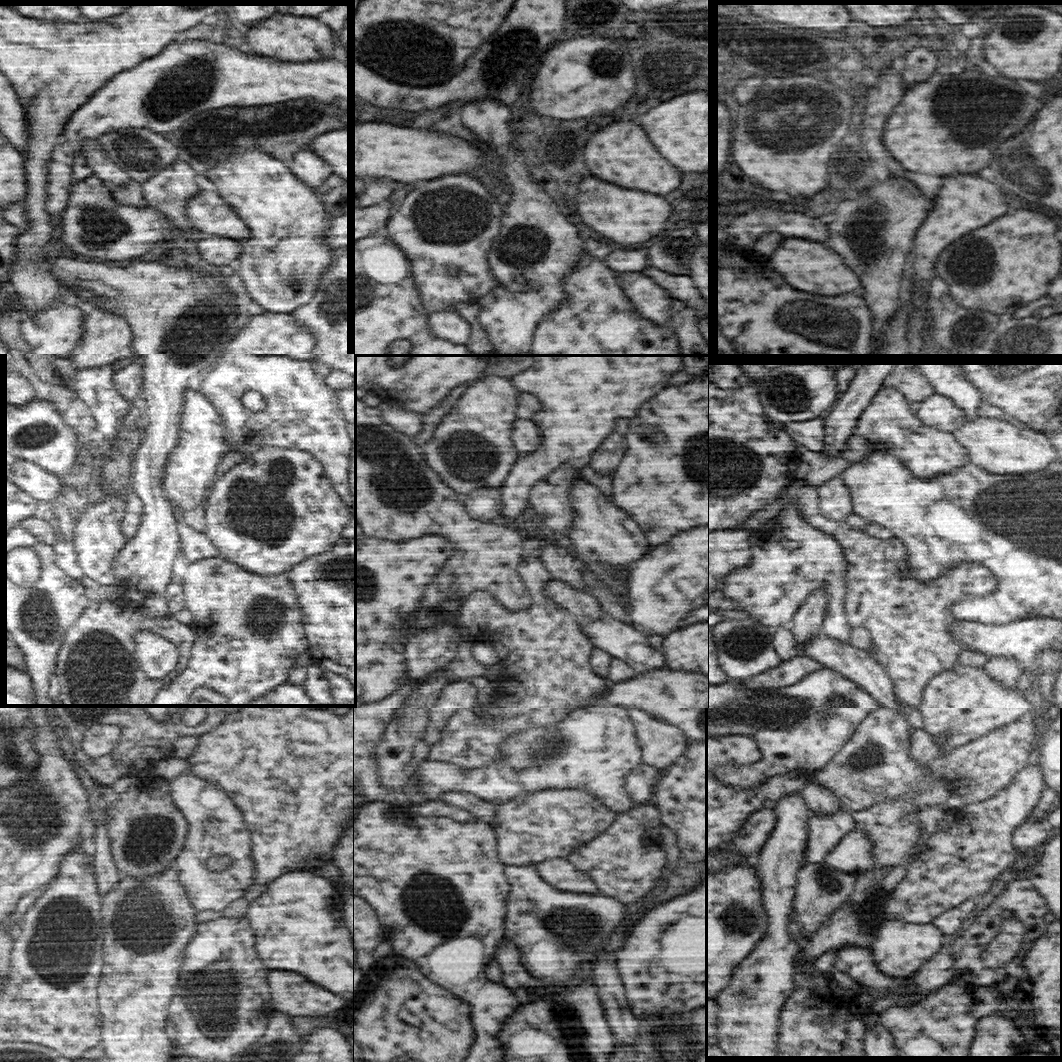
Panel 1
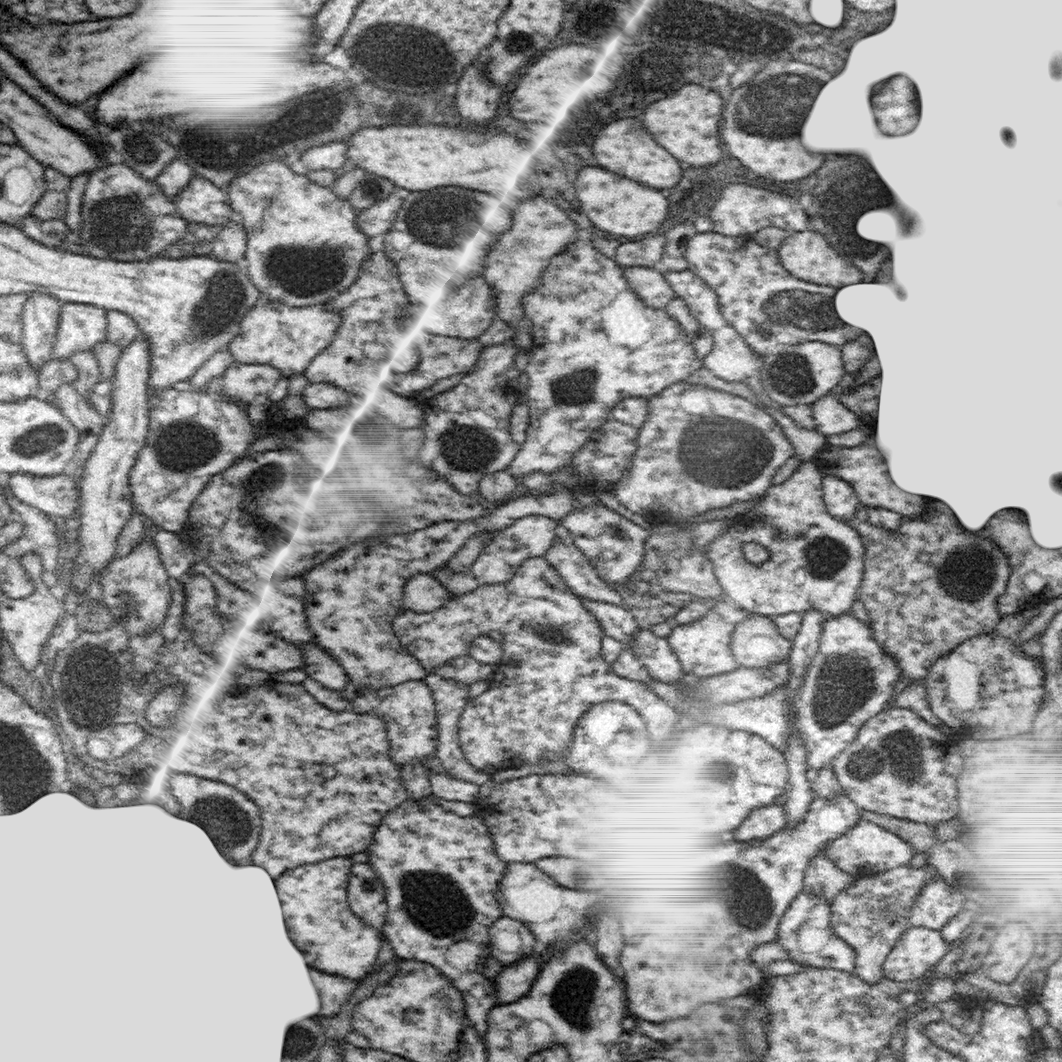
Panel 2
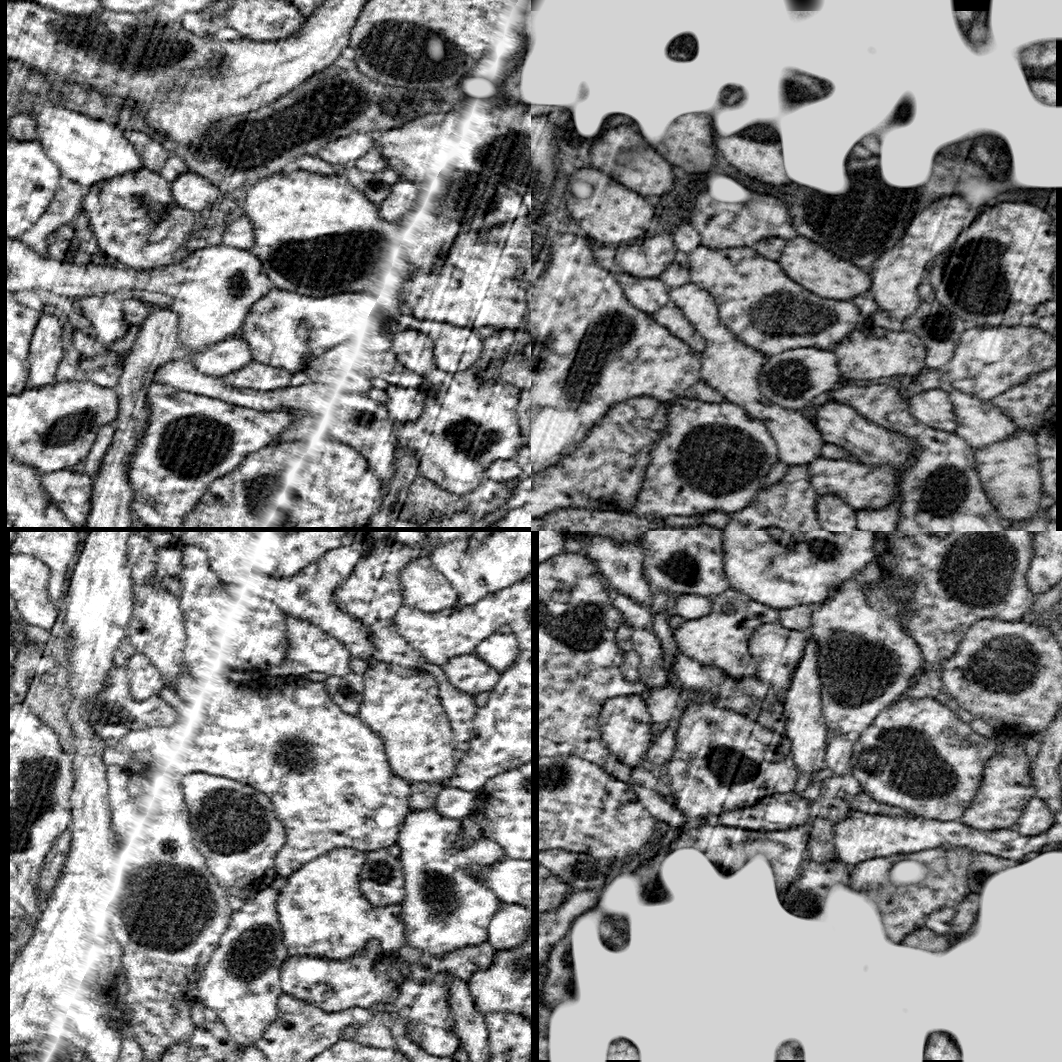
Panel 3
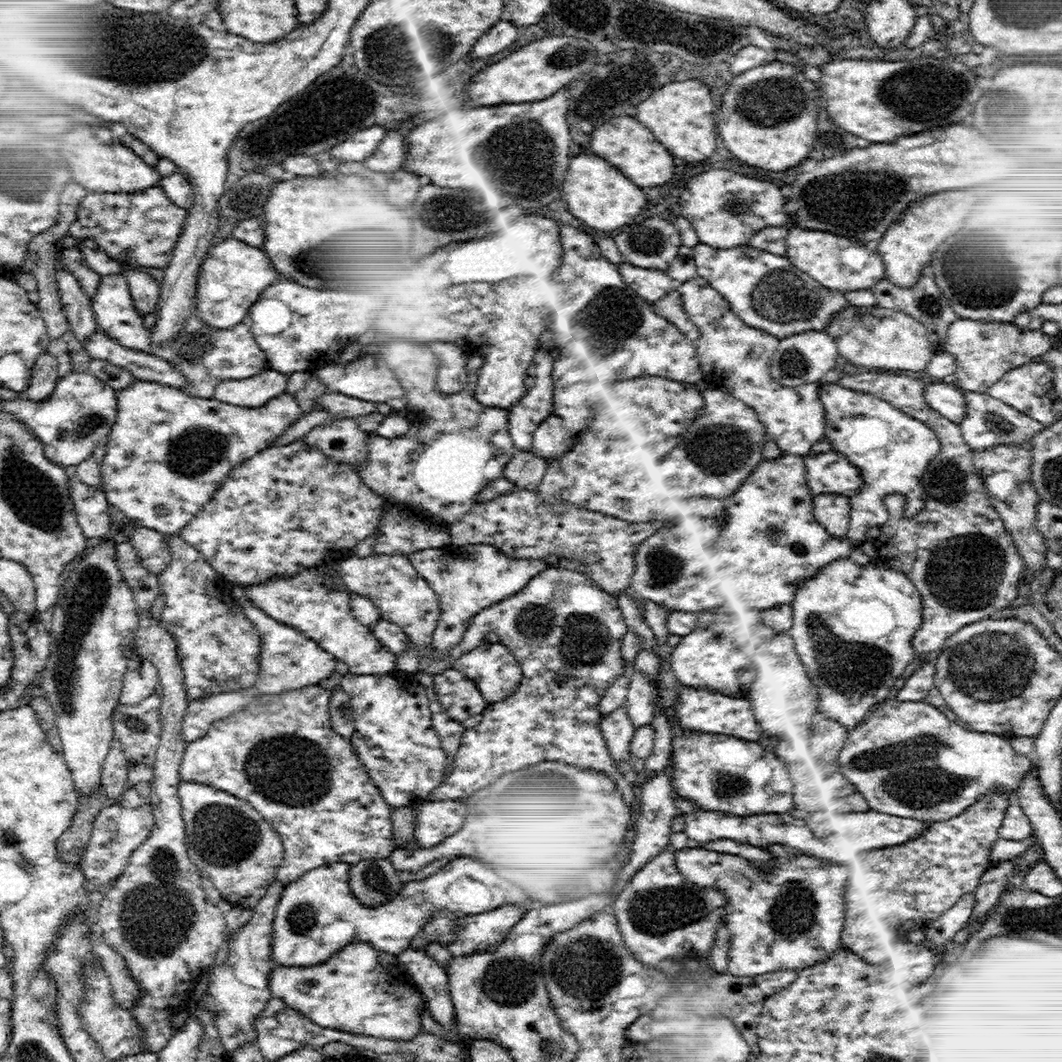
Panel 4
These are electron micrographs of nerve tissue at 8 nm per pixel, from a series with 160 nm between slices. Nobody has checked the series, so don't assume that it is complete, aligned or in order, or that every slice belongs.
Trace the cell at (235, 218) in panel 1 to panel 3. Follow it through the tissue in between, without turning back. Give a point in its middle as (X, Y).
(192, 191)

